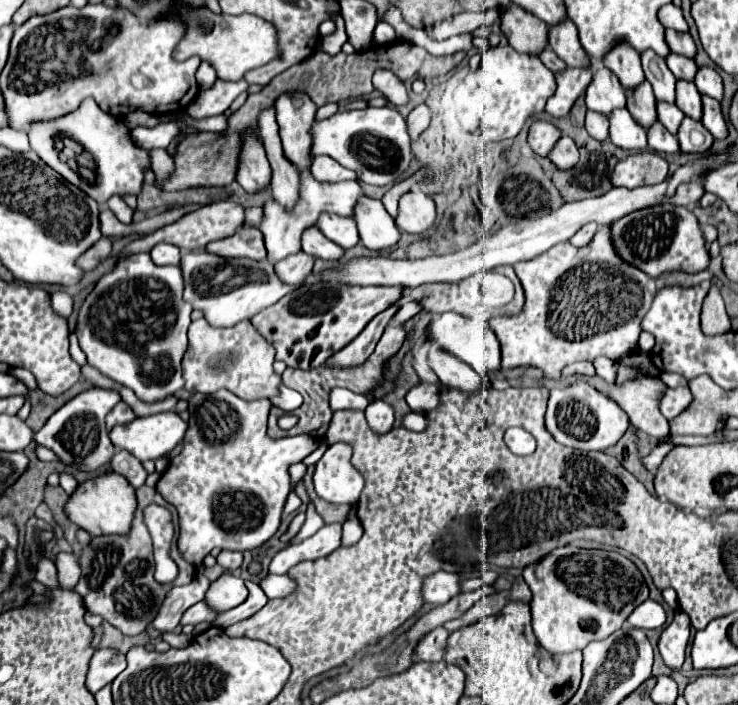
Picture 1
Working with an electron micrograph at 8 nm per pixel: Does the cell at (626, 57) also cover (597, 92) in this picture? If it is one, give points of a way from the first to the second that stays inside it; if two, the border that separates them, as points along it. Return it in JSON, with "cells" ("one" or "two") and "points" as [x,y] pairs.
{"cells":"two","points":[[601,64],[611,72],[614,72],[614,75],[617,75],[619,82],[621,82],[623,88],[626,88],[626,91]]}

